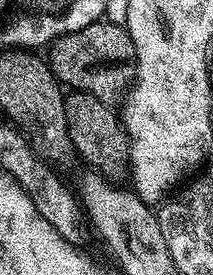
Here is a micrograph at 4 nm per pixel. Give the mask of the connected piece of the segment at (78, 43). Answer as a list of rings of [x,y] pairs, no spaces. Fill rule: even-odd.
[[[108,21],[90,23],[85,29],[56,39],[50,51],[49,66],[60,84],[71,91],[89,93],[102,103],[118,104],[118,99],[130,92],[136,80],[135,46],[126,26]]]

